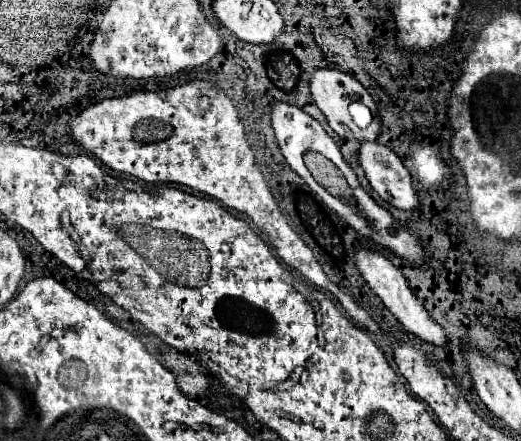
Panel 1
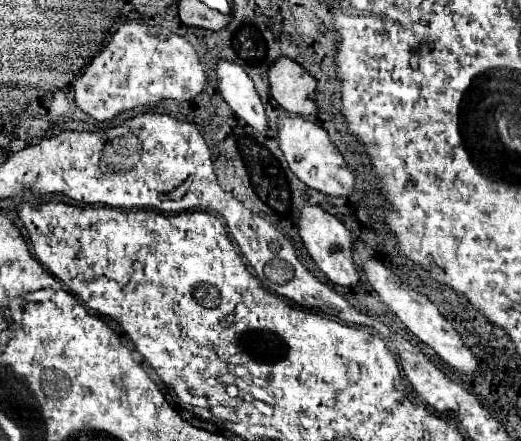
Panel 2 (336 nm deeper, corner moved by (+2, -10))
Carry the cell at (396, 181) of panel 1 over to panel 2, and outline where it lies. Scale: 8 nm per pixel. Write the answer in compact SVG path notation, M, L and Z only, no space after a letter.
M287 115L287 117L279 117L279 145L281 151L285 153L285 159L291 167L291 171L309 187L333 195L333 197L349 197L355 193L355 171L351 165L347 165L345 157L339 153L339 149L335 147L335 143L331 141L329 133L313 123L307 121L303 117L295 117L295 115Z

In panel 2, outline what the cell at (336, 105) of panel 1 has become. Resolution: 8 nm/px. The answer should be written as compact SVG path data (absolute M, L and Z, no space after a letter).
M279 59L269 71L271 95L273 99L291 115L299 117L313 117L317 115L317 79L307 73L297 61L293 59Z

